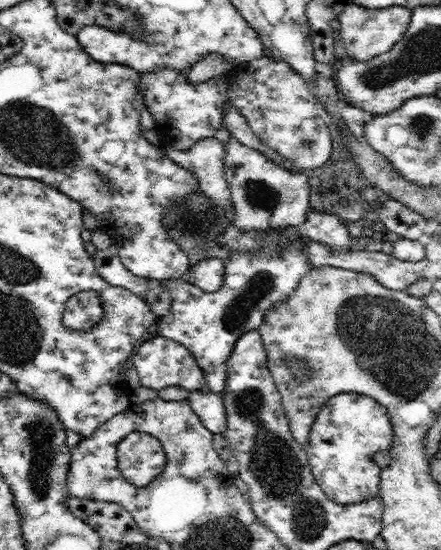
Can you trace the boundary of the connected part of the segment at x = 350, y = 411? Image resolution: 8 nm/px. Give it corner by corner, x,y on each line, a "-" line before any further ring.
341,393
329,398
317,414
305,447
315,481
330,500
340,505
378,497
381,468
374,461
374,454
390,450
393,438
387,410
372,397

